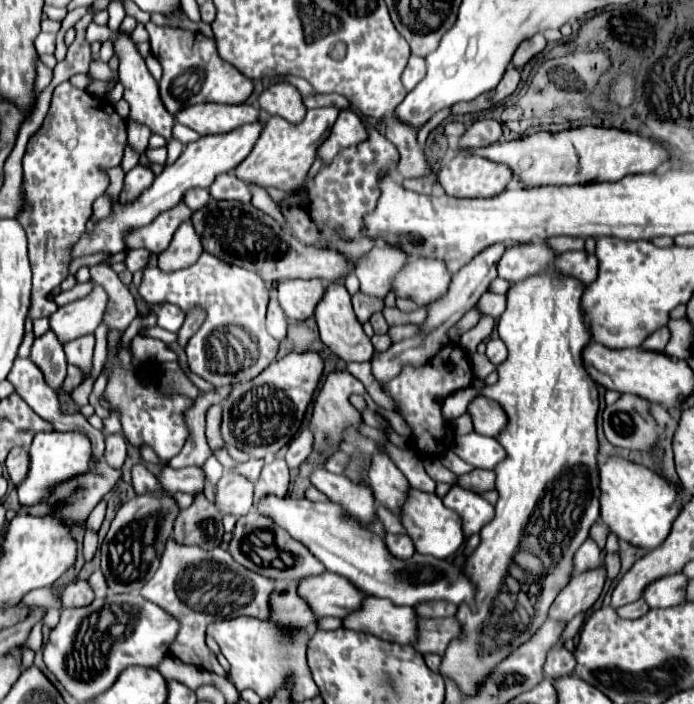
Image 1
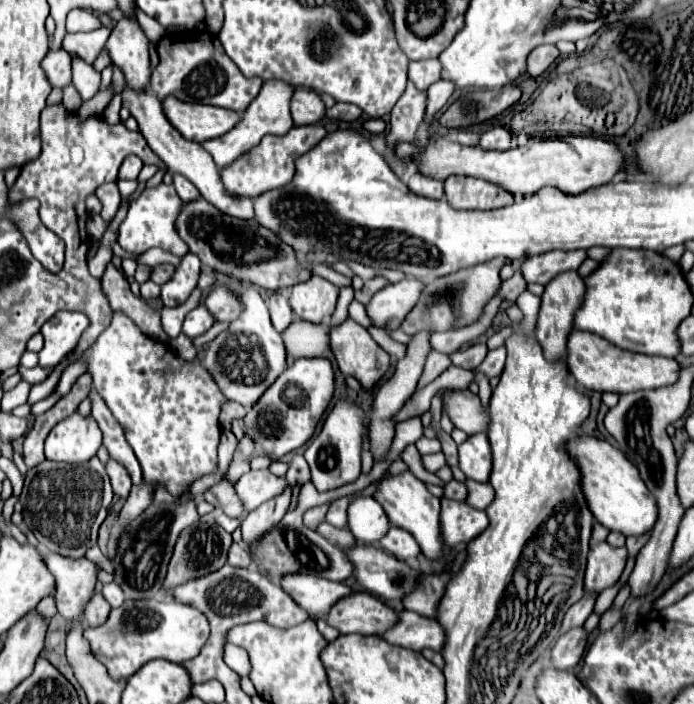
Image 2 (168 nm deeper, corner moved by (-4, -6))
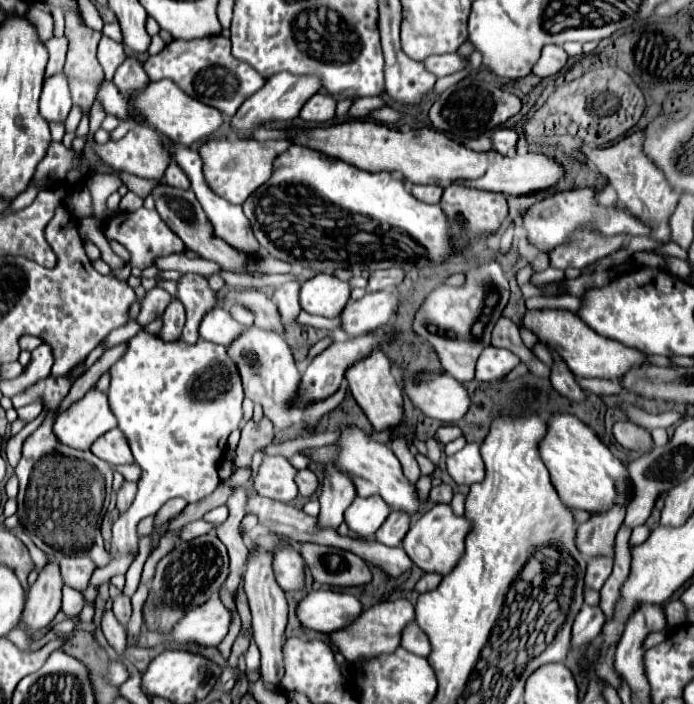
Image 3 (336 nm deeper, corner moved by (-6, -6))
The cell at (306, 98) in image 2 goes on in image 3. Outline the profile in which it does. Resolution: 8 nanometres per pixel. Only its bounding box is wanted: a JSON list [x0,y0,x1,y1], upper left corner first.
[300,93,336,123]

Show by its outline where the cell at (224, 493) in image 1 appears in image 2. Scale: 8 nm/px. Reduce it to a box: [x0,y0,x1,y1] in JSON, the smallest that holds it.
[236,469,288,511]

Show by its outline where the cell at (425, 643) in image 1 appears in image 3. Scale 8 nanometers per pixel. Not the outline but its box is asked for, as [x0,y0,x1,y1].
[330,599,416,663]

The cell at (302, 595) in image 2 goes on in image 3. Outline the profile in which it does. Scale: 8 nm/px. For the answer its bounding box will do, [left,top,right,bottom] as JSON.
[276,547,304,591]

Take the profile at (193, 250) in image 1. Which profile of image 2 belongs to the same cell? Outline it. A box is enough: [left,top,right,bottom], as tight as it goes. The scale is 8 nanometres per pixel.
[160,253,202,307]

